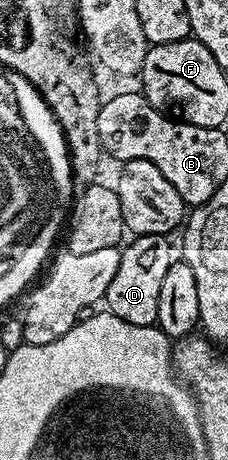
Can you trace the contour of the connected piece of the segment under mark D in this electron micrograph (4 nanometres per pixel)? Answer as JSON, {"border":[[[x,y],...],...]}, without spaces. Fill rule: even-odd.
{"border":[[[138,235],[123,244],[118,271],[114,273],[114,281],[110,281],[106,296],[107,310],[122,317],[122,321],[130,321],[130,325],[143,327],[155,324],[158,317],[158,293],[162,290],[166,269],[170,269],[174,261],[172,247],[168,242],[170,239],[166,235]]]}

